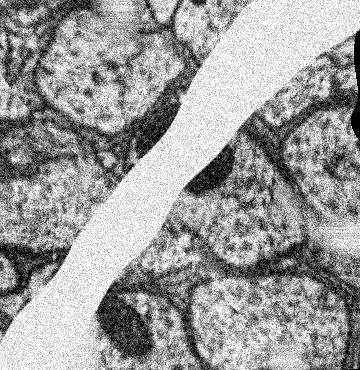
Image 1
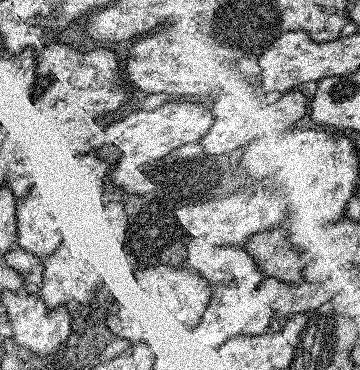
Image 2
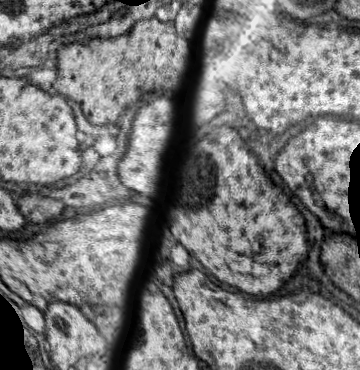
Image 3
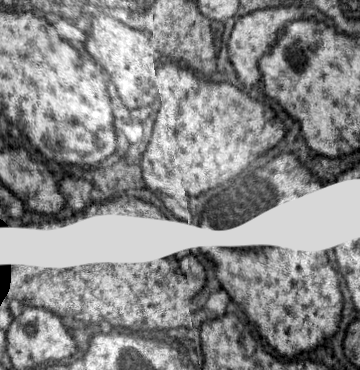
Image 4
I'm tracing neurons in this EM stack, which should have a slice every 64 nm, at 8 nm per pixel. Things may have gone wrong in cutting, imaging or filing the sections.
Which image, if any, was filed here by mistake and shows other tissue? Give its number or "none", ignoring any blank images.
2

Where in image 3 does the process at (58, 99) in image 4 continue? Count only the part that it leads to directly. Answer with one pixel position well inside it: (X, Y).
(1, 122)

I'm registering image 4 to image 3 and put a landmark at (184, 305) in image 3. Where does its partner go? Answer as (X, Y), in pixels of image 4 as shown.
(204, 347)

